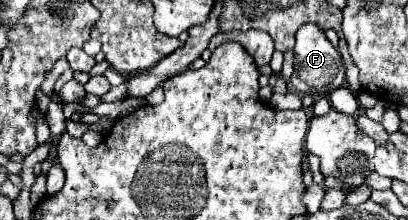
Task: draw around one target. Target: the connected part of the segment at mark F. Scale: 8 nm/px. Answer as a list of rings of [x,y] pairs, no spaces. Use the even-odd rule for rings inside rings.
[[[304,24],[296,32],[294,74],[290,78],[292,88],[304,94],[312,94],[312,96],[328,96],[332,90],[340,88],[344,80],[346,80],[346,68],[344,68],[340,52],[330,44],[324,30],[316,28],[316,24]]]

